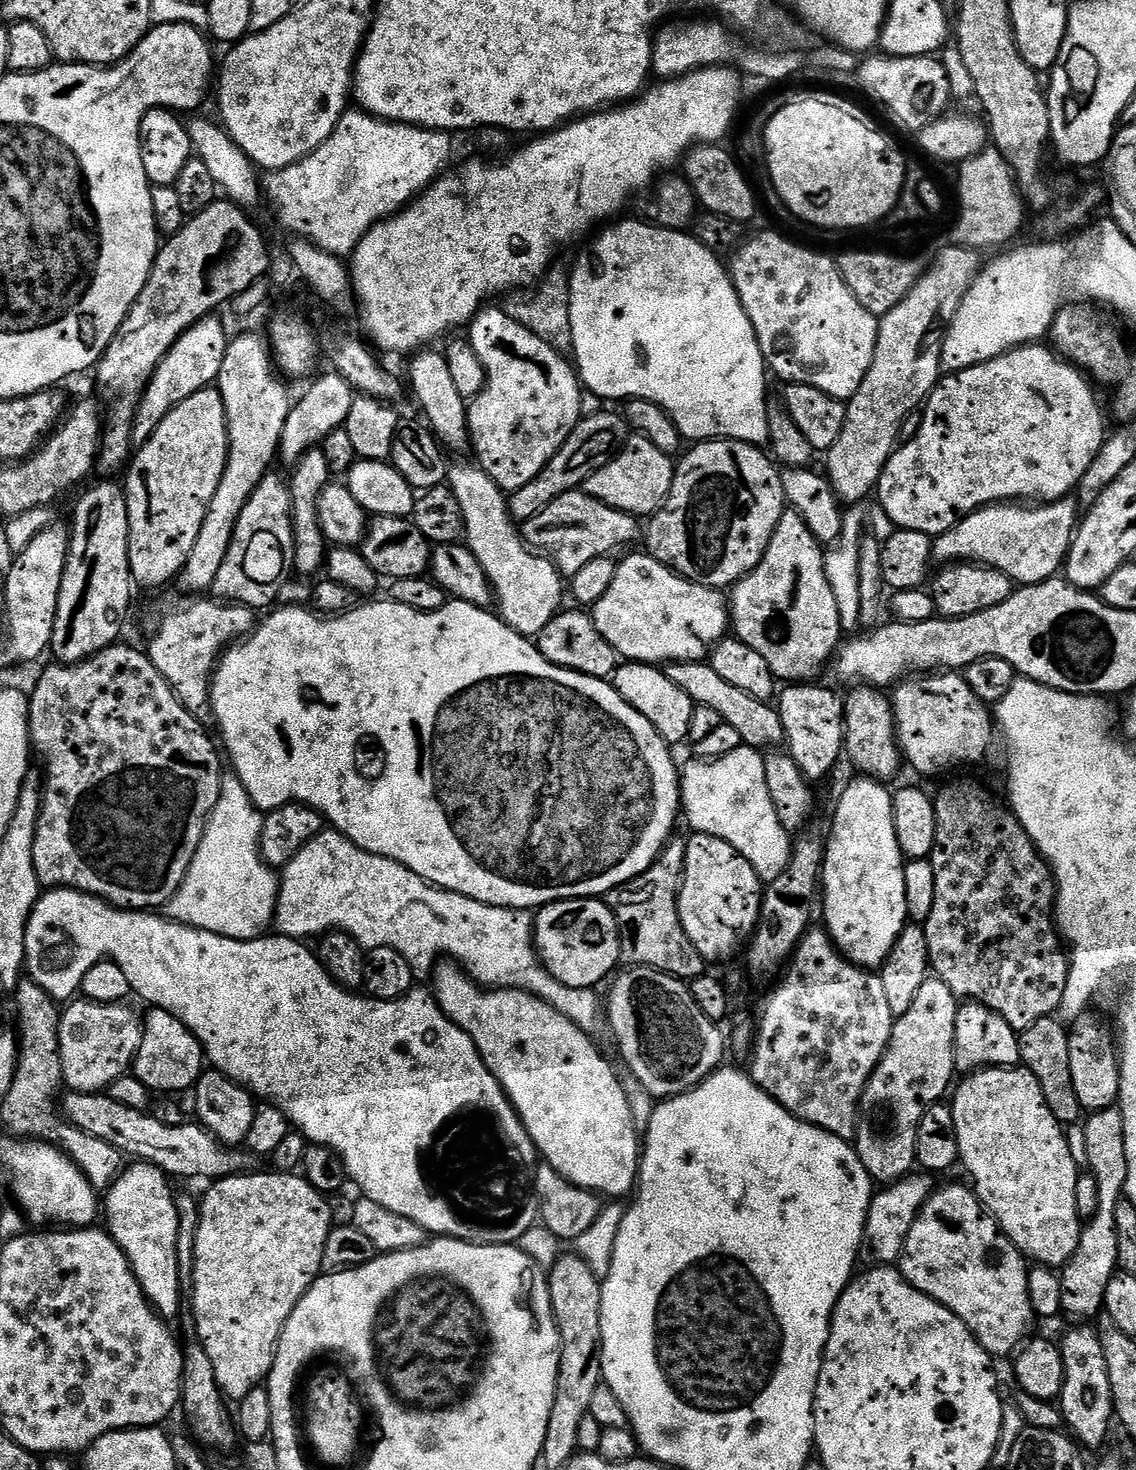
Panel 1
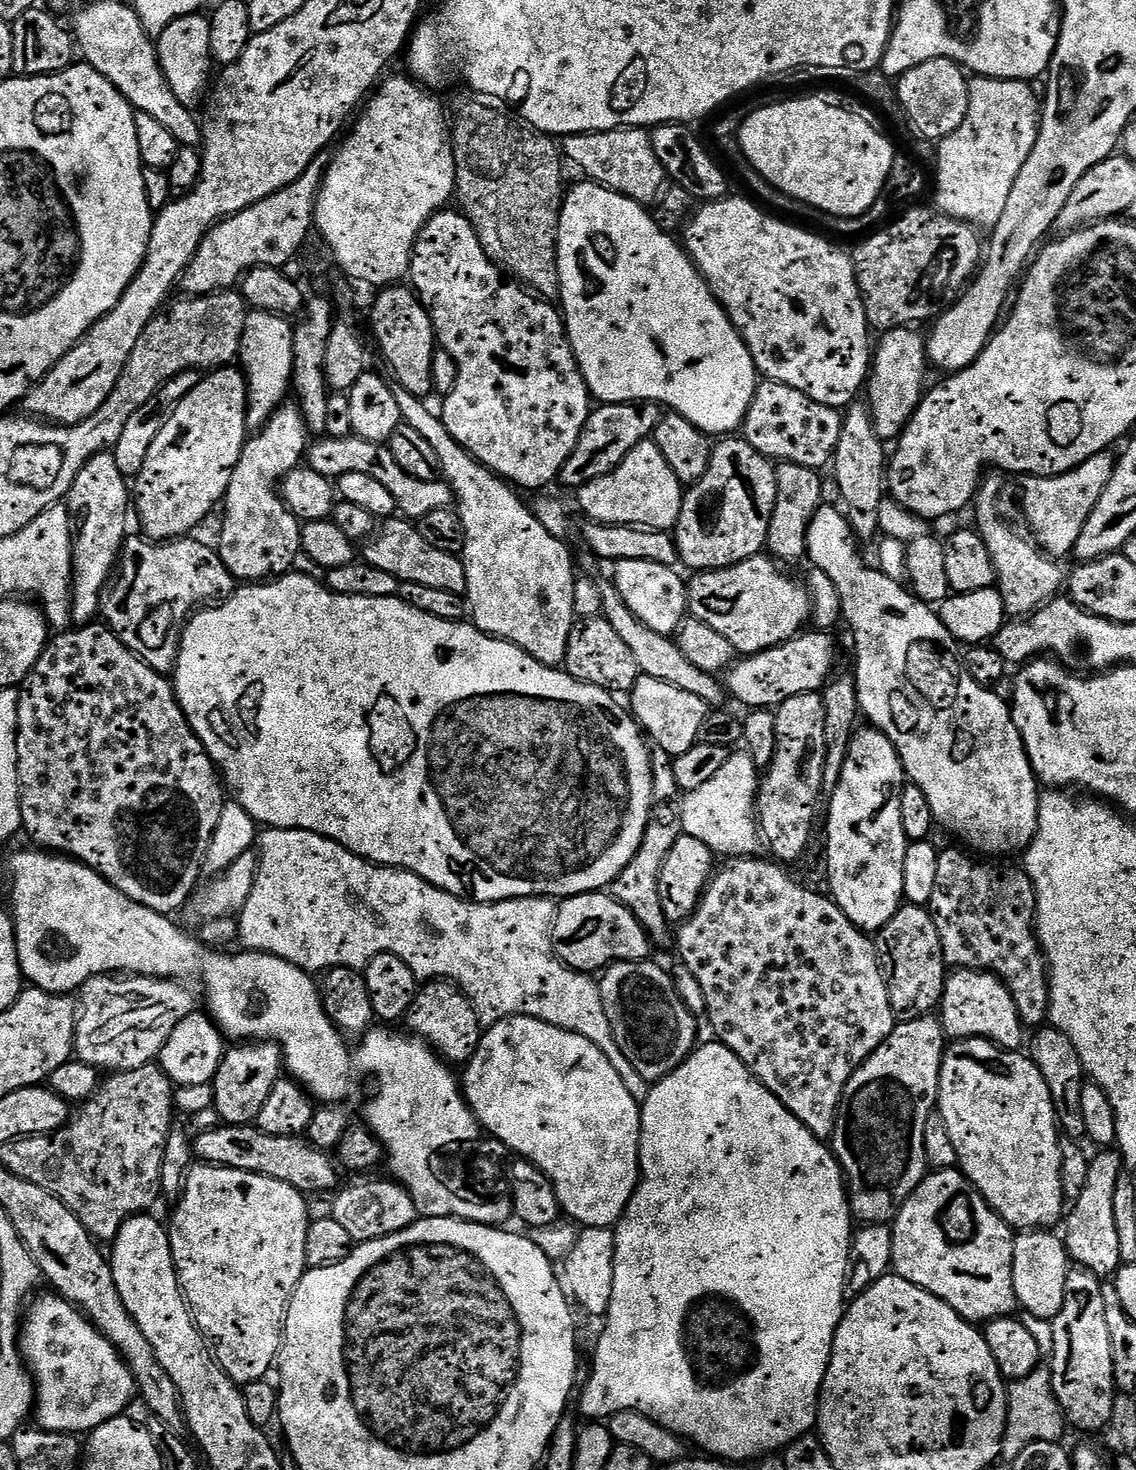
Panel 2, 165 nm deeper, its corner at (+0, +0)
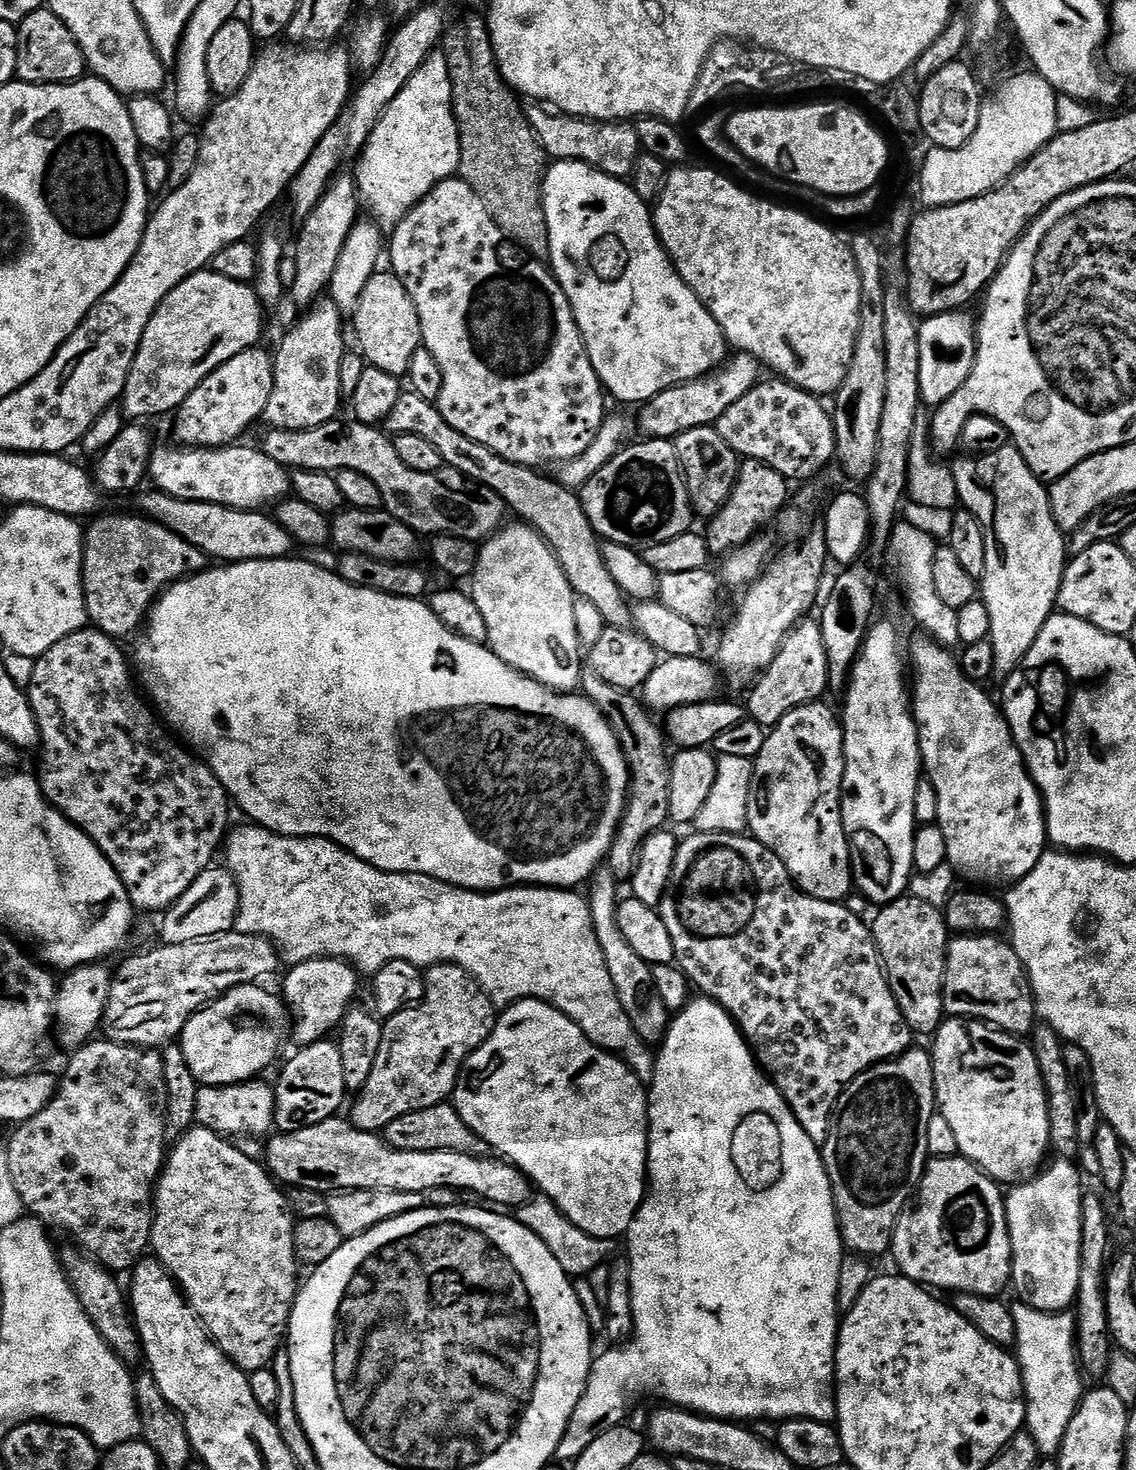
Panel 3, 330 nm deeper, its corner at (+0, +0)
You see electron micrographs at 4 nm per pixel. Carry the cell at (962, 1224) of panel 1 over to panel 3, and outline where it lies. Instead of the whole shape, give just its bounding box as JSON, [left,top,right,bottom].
[890,1155,1012,1297]

